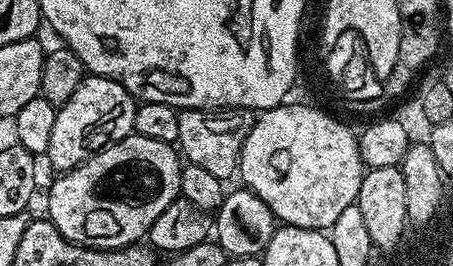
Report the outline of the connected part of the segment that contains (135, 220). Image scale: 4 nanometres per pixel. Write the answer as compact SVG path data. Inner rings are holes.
M131 133L123 140L112 142L111 145L105 146L98 154L92 154L86 162L82 162L75 169L56 175L57 179L54 180L53 187L49 190L48 221L53 222L55 228L59 228L59 232L67 240L71 240L80 246L89 246L92 250L118 250L124 246L140 243L148 235L151 224L155 224L155 219L159 216L159 212L163 212L163 208L167 208L167 204L171 204L180 195L182 167L182 159L179 157L178 151L170 143L160 142L159 140L147 140L147 136L139 136L138 134Z

